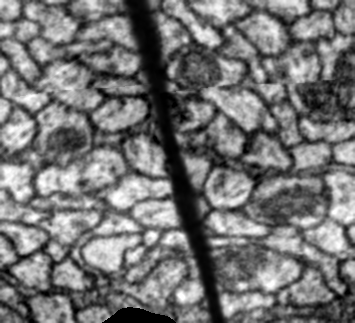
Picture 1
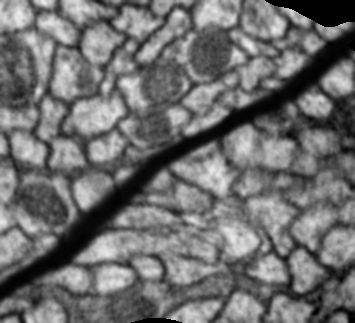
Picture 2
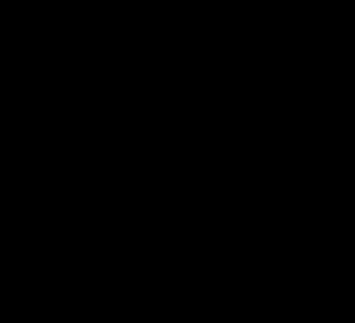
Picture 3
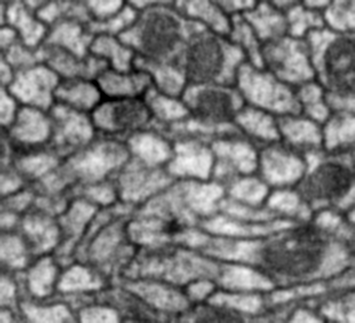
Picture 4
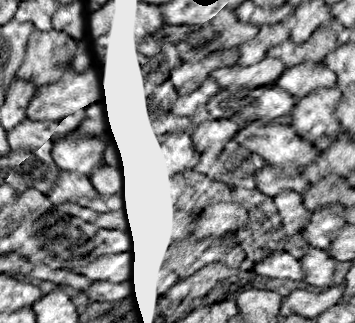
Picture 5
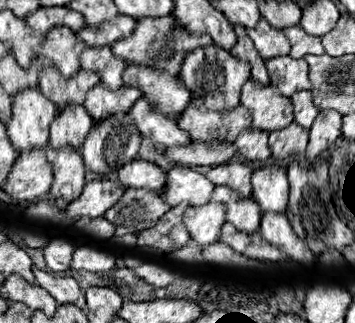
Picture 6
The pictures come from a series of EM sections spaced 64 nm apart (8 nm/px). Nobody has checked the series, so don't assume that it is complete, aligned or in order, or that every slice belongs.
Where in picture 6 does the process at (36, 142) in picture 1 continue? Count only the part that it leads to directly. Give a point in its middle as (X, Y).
(68, 174)

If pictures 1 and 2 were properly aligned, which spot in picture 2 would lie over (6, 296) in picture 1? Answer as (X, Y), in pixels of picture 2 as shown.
(332, 304)

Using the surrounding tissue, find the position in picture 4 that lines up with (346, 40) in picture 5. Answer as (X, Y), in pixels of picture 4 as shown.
(35, 58)

